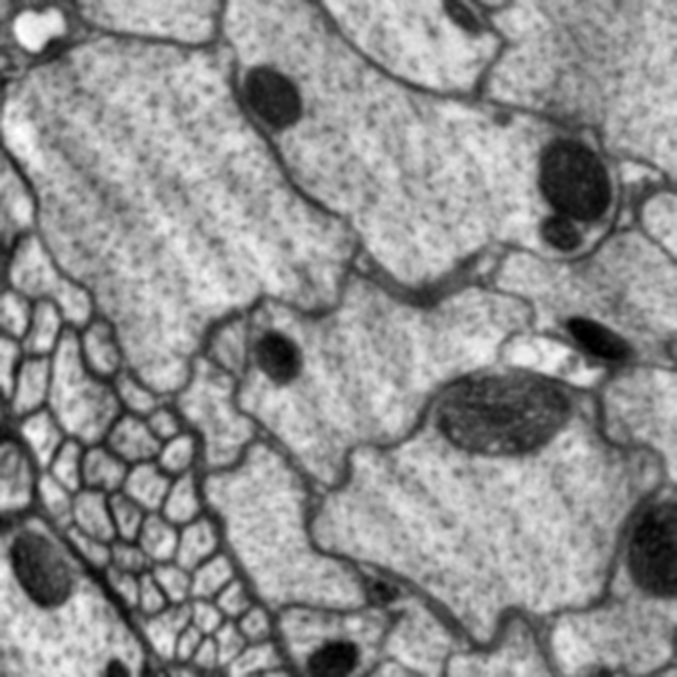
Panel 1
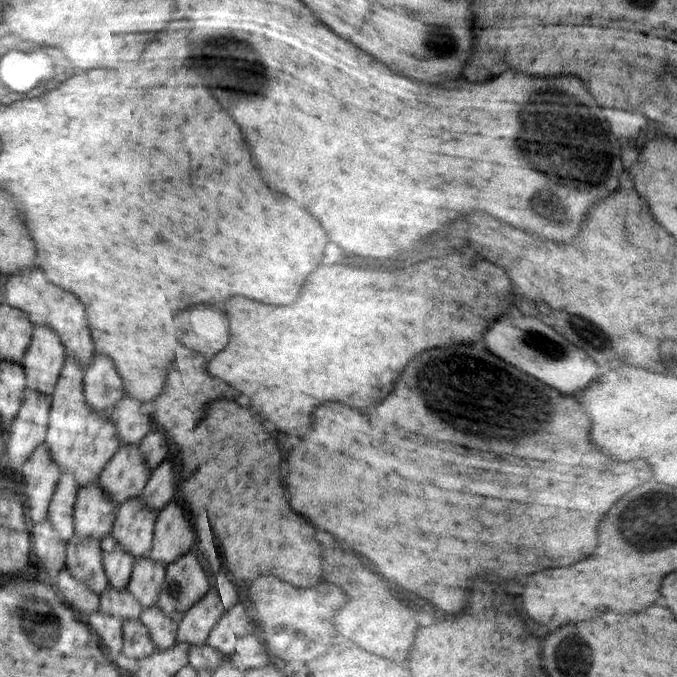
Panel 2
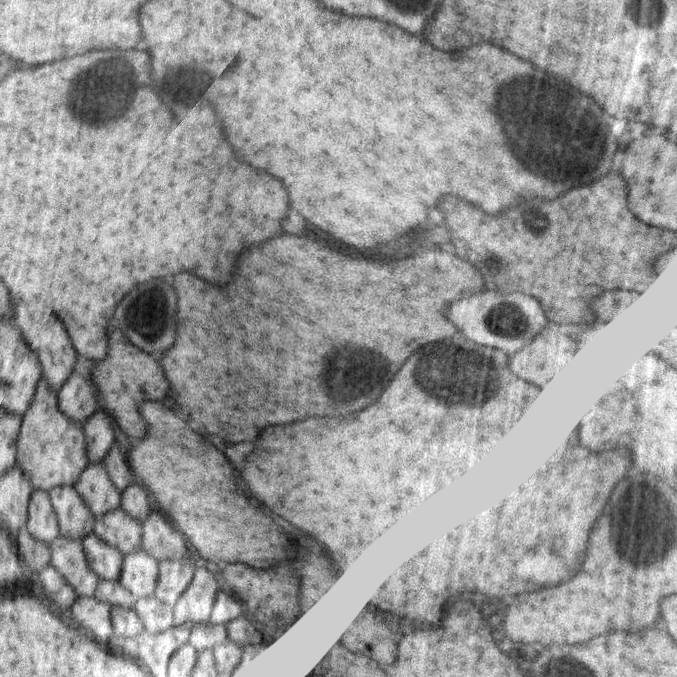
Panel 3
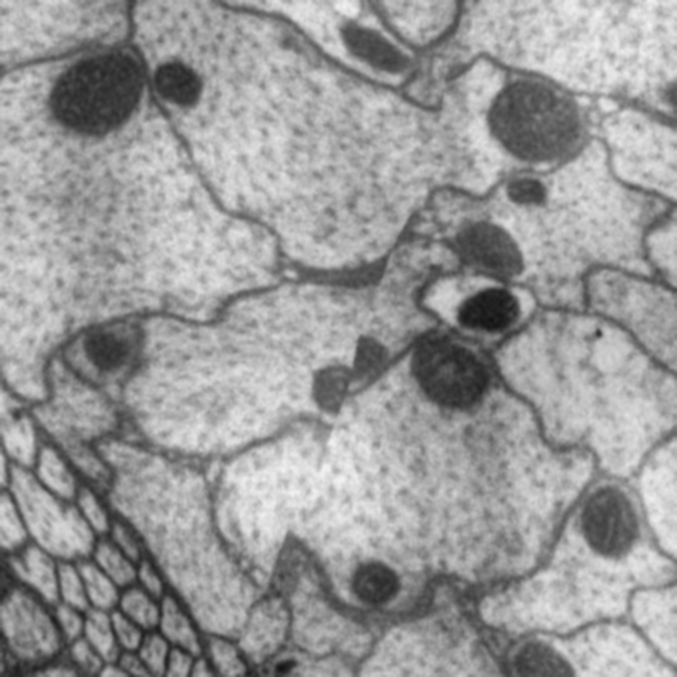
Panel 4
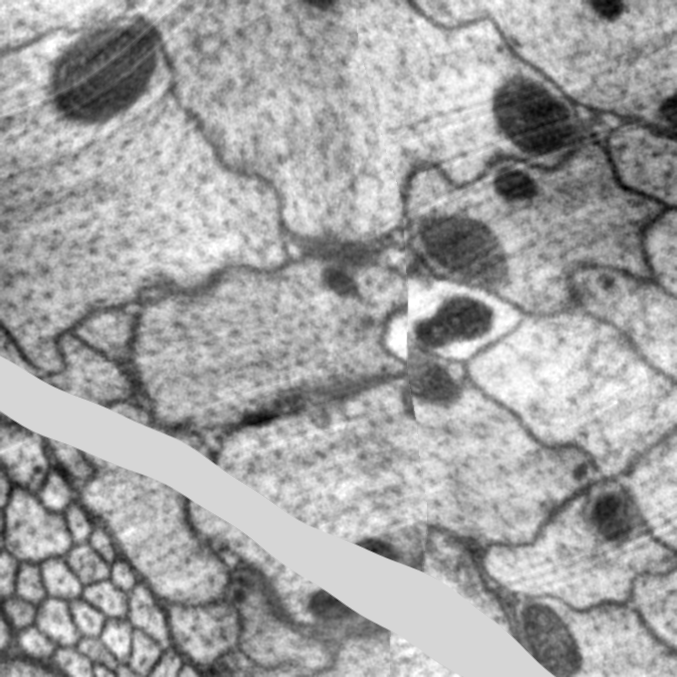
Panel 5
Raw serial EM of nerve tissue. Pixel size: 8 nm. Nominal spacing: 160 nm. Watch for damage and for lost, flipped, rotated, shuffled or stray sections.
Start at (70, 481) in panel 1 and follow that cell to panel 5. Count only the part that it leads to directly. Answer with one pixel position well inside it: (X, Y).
(30, 588)

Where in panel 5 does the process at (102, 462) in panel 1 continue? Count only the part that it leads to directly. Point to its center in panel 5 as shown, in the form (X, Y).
(61, 581)

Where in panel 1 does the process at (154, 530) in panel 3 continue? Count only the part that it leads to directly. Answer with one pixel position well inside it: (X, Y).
(182, 506)

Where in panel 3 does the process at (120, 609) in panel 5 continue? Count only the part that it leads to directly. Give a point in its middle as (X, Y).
(124, 532)

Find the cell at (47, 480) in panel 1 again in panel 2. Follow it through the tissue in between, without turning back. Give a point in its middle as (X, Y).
(51, 551)

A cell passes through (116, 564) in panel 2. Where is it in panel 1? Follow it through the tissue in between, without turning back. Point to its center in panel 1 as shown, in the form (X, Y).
(128, 518)

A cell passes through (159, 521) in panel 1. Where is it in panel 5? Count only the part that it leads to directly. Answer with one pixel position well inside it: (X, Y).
(117, 637)

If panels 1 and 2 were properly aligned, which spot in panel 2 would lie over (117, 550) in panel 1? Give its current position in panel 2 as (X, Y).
(114, 575)

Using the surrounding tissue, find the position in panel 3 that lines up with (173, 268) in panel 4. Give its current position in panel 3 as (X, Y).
(175, 223)

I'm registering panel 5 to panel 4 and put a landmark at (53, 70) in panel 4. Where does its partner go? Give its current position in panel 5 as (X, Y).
(72, 50)

